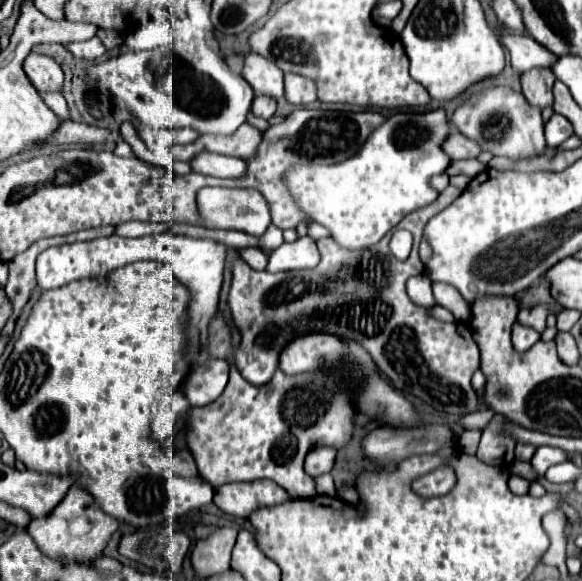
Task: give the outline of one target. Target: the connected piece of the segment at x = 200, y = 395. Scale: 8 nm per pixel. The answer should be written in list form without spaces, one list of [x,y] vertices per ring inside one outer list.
[[[209,359],[187,377],[185,395],[193,407],[213,403],[229,379],[229,364],[224,359]]]

